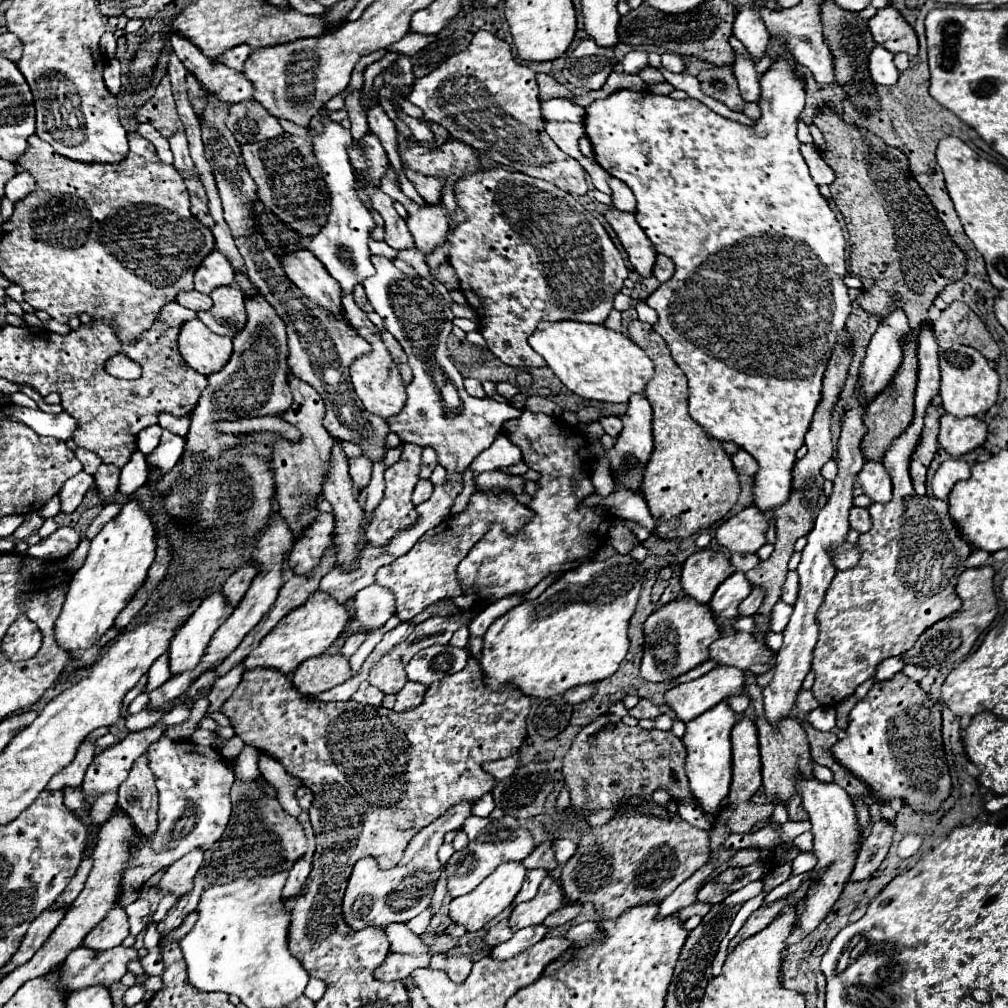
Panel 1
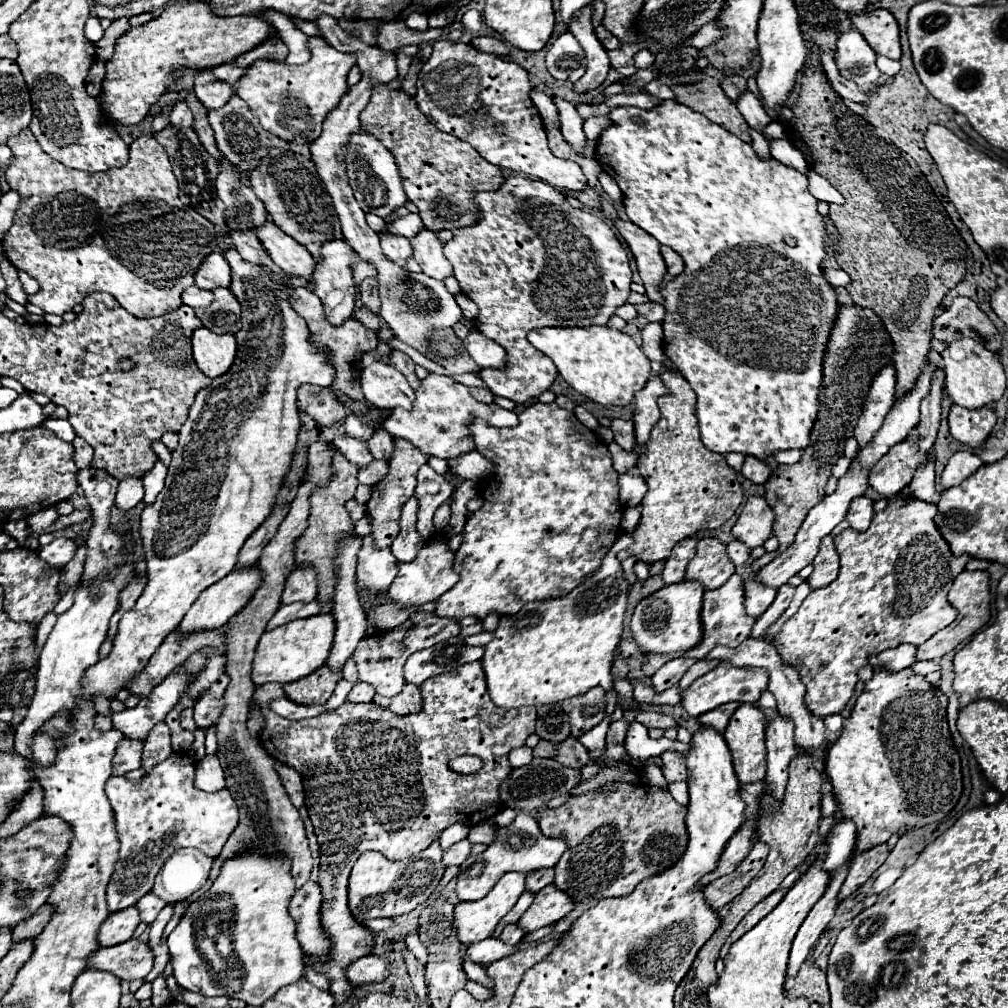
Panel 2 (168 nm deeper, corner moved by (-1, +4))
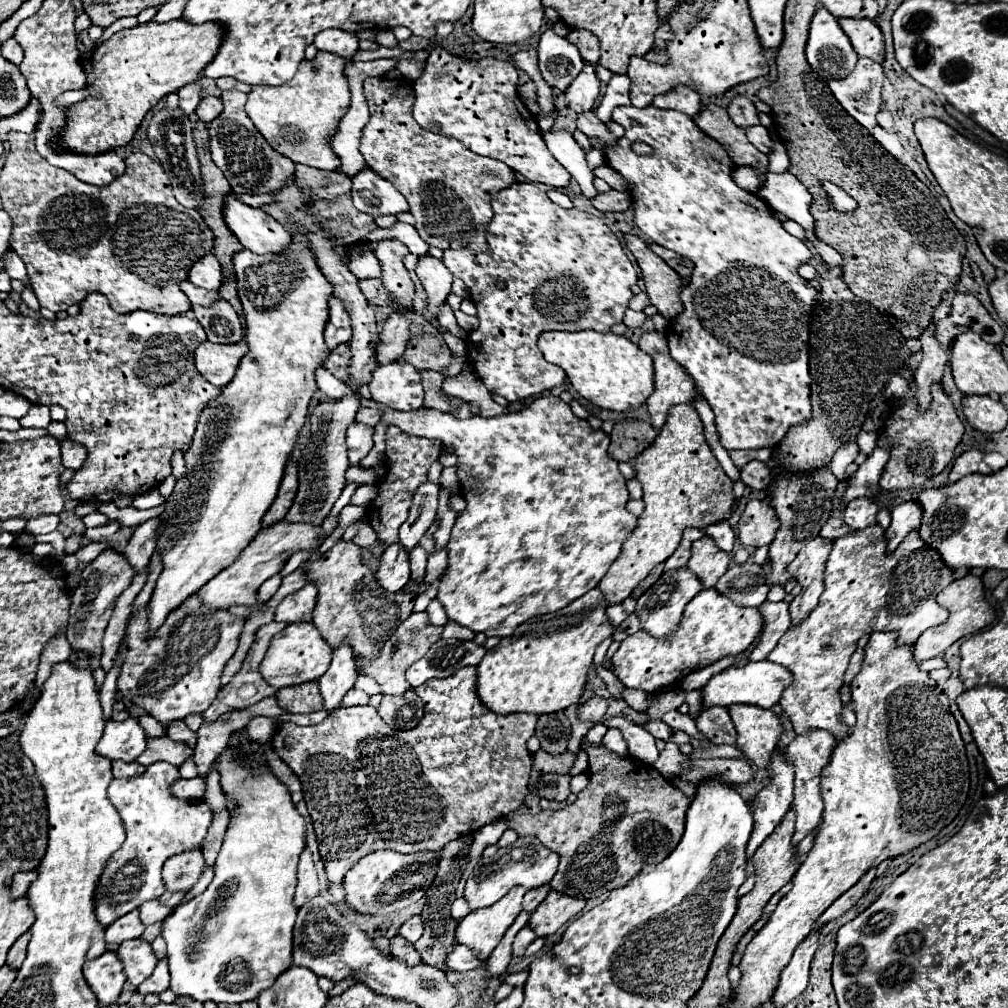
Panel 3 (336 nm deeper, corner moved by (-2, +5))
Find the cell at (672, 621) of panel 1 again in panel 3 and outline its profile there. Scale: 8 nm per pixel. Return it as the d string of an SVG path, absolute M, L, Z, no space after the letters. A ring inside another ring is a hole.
M673 569L673 571L665 571L657 583L653 583L639 599L637 599L637 607L635 607L635 615L641 621L641 629L651 633L653 637L671 637L671 633L675 633L675 629L679 627L679 621L683 617L683 609L687 607L687 603L703 589L703 583L687 569Z

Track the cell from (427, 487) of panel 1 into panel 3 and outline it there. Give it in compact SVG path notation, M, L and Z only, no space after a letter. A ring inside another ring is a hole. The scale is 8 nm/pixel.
M401 543L389 545L383 561L375 573L379 585L383 589L387 589L389 593L397 593L401 589L401 585L405 585L409 581L411 575L411 563L409 563L409 553L405 551L405 547Z

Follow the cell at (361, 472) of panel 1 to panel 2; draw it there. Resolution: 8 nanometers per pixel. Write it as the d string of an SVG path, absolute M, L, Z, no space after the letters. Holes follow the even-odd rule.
M348 434L336 436L336 438L332 440L332 444L334 444L336 450L340 450L350 462L358 464L360 468L366 466L366 464L370 464L370 462L374 460L372 454L370 454L370 450L368 450L368 444L366 444L364 440L354 438L354 436L348 436Z

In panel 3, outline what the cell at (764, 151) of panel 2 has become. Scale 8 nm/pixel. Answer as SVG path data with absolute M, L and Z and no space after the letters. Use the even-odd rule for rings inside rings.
M737 167L733 171L733 179L741 189L751 191L751 193L755 193L757 187L761 185L761 175L753 167Z

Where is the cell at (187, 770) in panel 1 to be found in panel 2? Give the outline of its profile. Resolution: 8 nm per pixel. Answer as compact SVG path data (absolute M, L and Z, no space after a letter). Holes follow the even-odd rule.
M172 754L164 762L156 764L146 776L140 780L128 780L126 777L110 776L106 782L106 796L114 808L116 828L120 828L122 848L120 858L114 866L114 874L108 882L108 910L120 912L124 908L134 906L144 894L148 894L154 886L154 876L158 874L160 866L168 856L172 856L180 848L198 848L210 858L216 858L226 844L226 838L232 834L234 826L238 824L238 806L230 798L228 790L220 792L202 792L194 786L194 770L196 762L190 754Z

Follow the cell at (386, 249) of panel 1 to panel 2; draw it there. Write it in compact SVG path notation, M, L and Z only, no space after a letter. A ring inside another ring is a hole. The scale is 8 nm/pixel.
M354 134L346 152L346 172L348 172L348 182L354 190L354 196L360 204L360 208L368 214L376 214L380 218L390 216L396 208L406 206L408 198L404 194L402 188L402 178L398 174L394 156L374 138L370 138L370 134Z

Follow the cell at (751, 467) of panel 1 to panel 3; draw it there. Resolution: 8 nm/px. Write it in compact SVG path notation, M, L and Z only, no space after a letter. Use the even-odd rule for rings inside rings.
M749 461L741 469L741 479L751 489L757 489L757 491L767 489L771 483L771 469L769 469L769 465L765 465L761 461Z

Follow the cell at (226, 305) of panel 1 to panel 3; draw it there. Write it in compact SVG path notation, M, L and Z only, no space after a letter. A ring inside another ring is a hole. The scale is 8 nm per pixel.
M219 297L211 307L193 305L193 311L203 325L207 339L213 343L239 343L243 339L243 327L237 311L229 301Z

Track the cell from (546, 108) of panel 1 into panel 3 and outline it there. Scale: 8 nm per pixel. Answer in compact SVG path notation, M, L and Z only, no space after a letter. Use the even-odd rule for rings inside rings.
M559 129L559 131L549 131L543 135L547 149L551 151L551 155L565 165L565 169L571 173L571 177L579 183L583 195L587 199L597 195L597 189L593 187L593 171L587 165L585 159L585 149L575 141L573 133Z

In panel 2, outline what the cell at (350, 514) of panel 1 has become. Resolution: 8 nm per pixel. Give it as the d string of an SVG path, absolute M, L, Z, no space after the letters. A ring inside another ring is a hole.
M352 534L350 538L340 542L340 552L336 556L336 566L338 566L338 586L336 586L336 600L334 600L334 622L336 622L336 636L334 636L334 646L330 650L330 658L328 658L328 668L332 672L340 672L346 664L346 660L352 656L356 644L360 638L364 638L366 632L366 616L358 598L358 590L356 590L356 554L358 554L358 546L360 546L362 538Z

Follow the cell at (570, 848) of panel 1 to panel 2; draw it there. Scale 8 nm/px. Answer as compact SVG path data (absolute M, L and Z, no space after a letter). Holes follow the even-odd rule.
M518 812L516 820L510 824L510 828L498 828L498 836L496 842L488 846L488 850L480 856L468 858L460 872L458 872L458 884L456 884L456 892L458 892L458 900L460 902L474 902L484 898L494 886L496 882L506 874L506 872L534 872L534 870L542 870L542 868L554 868L558 858L564 854L566 850L566 842L562 842L560 838L546 838L542 836L540 846L534 846L534 836L542 836L538 830L538 824L532 816L528 816L526 812Z

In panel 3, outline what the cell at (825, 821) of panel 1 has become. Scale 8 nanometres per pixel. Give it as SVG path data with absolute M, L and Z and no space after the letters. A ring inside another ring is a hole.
M813 929L807 935L807 939L803 939L803 943L795 949L789 965L781 973L781 981L771 999L775 1007L783 1007L785 1003L789 1003L799 993L805 991L807 981L809 981L809 965L817 951L817 939L819 939L819 931Z

